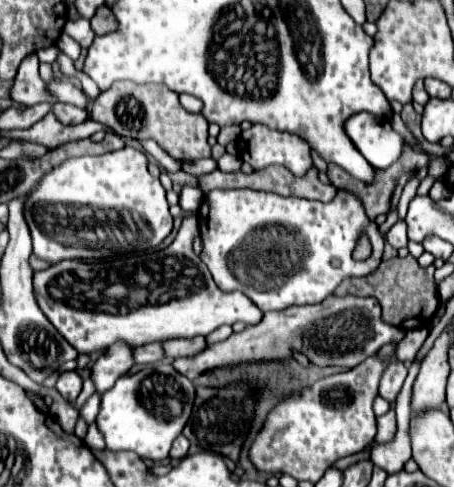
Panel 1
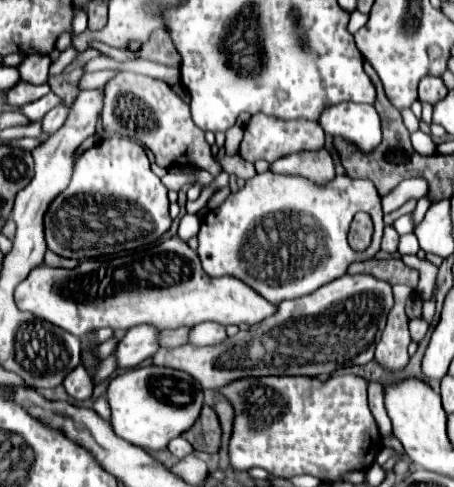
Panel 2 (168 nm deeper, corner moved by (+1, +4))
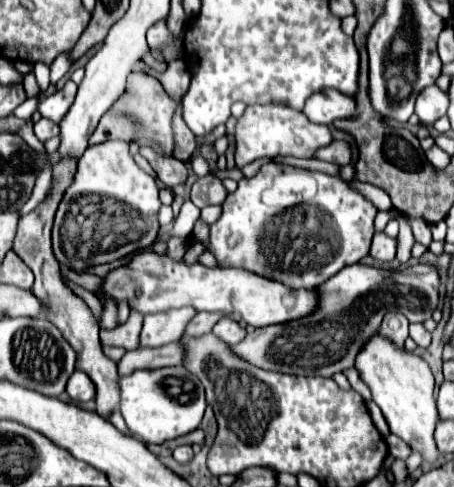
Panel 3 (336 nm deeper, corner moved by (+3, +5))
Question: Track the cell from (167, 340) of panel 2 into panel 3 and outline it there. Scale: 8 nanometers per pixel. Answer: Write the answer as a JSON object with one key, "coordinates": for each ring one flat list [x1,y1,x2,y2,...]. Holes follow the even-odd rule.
{"coordinates":[[200,313,200,315,196,315,192,321,190,321,190,325,186,327,186,335,204,335,204,333,210,333,212,331,212,327,222,319,222,317,232,317,232,319,236,319,236,321,240,321,240,315,220,315,220,313]]}

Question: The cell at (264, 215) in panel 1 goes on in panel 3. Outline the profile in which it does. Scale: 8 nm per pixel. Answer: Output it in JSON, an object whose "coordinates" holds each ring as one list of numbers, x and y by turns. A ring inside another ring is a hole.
{"coordinates":[[268,163,268,165,262,165,262,169,254,177,250,177,250,179,244,177,242,181,238,181,238,189,226,197,226,201,222,203,220,219,210,227,210,247,208,247,208,251,214,253,220,267,242,267,242,269,248,269,252,273,266,275,268,279,288,283,290,287,292,285,294,287,318,287,320,283,328,281,332,275,336,275,340,269,344,269,346,265,354,265,368,255,372,235,374,235,376,213,378,213,378,209,370,201,366,201,360,193,350,189,348,183,342,181,340,177,332,177,332,175,326,175,326,173,314,173,314,171,308,171,308,169,298,169,298,167,284,165,284,163]]}

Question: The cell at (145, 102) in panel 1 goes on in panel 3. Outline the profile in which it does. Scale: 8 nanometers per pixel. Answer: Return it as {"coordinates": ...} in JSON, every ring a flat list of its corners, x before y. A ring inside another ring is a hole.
{"coordinates":[[132,73,128,77,128,89,122,97,110,107,110,111,100,119,96,131,90,137,90,145,100,145,104,141,156,141,164,147,168,155,172,155,174,137,172,137,172,115,176,111,176,103,166,95,160,81,152,75]]}

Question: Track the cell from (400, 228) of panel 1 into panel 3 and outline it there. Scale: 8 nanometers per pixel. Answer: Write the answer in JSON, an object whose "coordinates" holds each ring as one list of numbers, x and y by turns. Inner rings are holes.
{"coordinates":[[376,233,372,239,372,247,370,247,370,257,378,259,378,261,392,261,396,257,396,249,398,249,398,241,388,237,386,233]]}

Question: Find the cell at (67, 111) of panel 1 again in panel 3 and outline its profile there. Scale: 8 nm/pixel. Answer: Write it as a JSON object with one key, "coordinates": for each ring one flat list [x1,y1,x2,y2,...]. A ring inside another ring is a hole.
{"coordinates":[[40,119,38,123,34,123,34,135,42,141,42,143,46,143,50,137,54,137,54,135,58,135,60,133,60,127,54,123,54,121,50,121,50,119]]}

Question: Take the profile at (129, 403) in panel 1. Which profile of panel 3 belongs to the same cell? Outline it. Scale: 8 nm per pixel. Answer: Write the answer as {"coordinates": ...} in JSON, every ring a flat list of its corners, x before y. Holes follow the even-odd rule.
{"coordinates":[[184,367,140,369,120,379,120,413,130,431,144,443,164,443,200,427,206,409,204,387]]}

